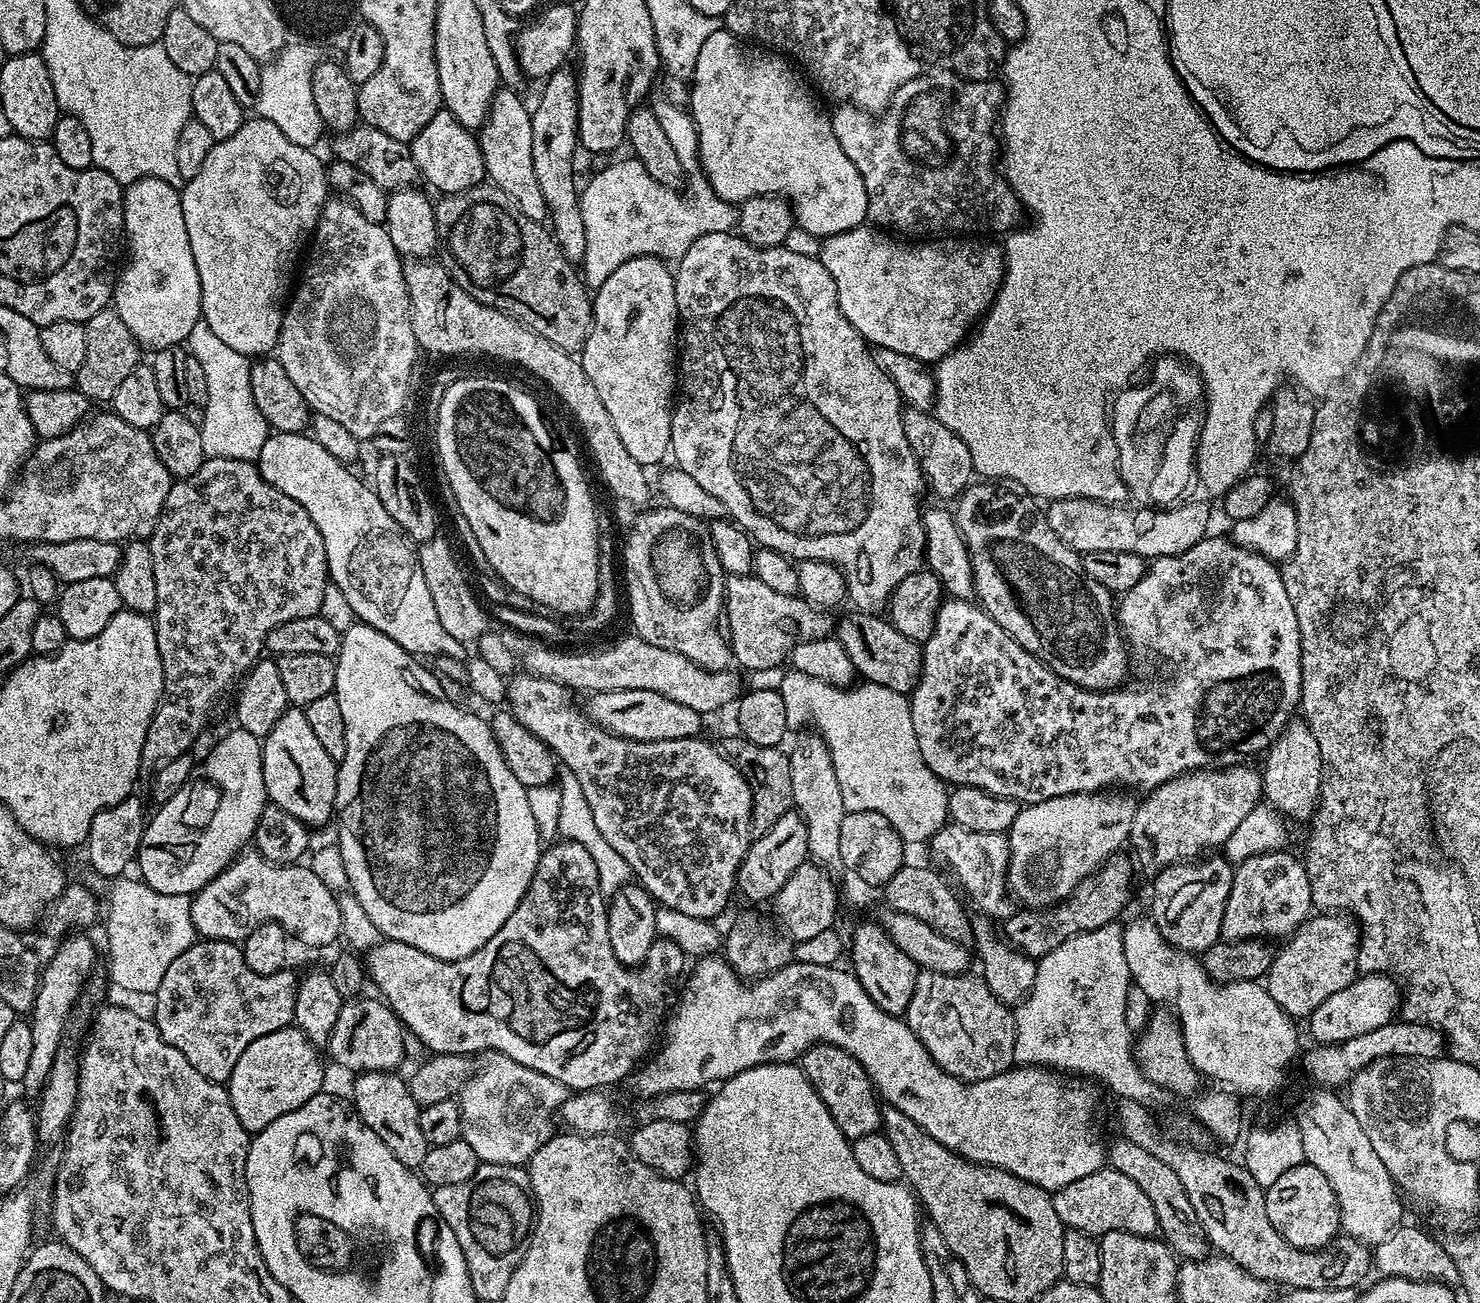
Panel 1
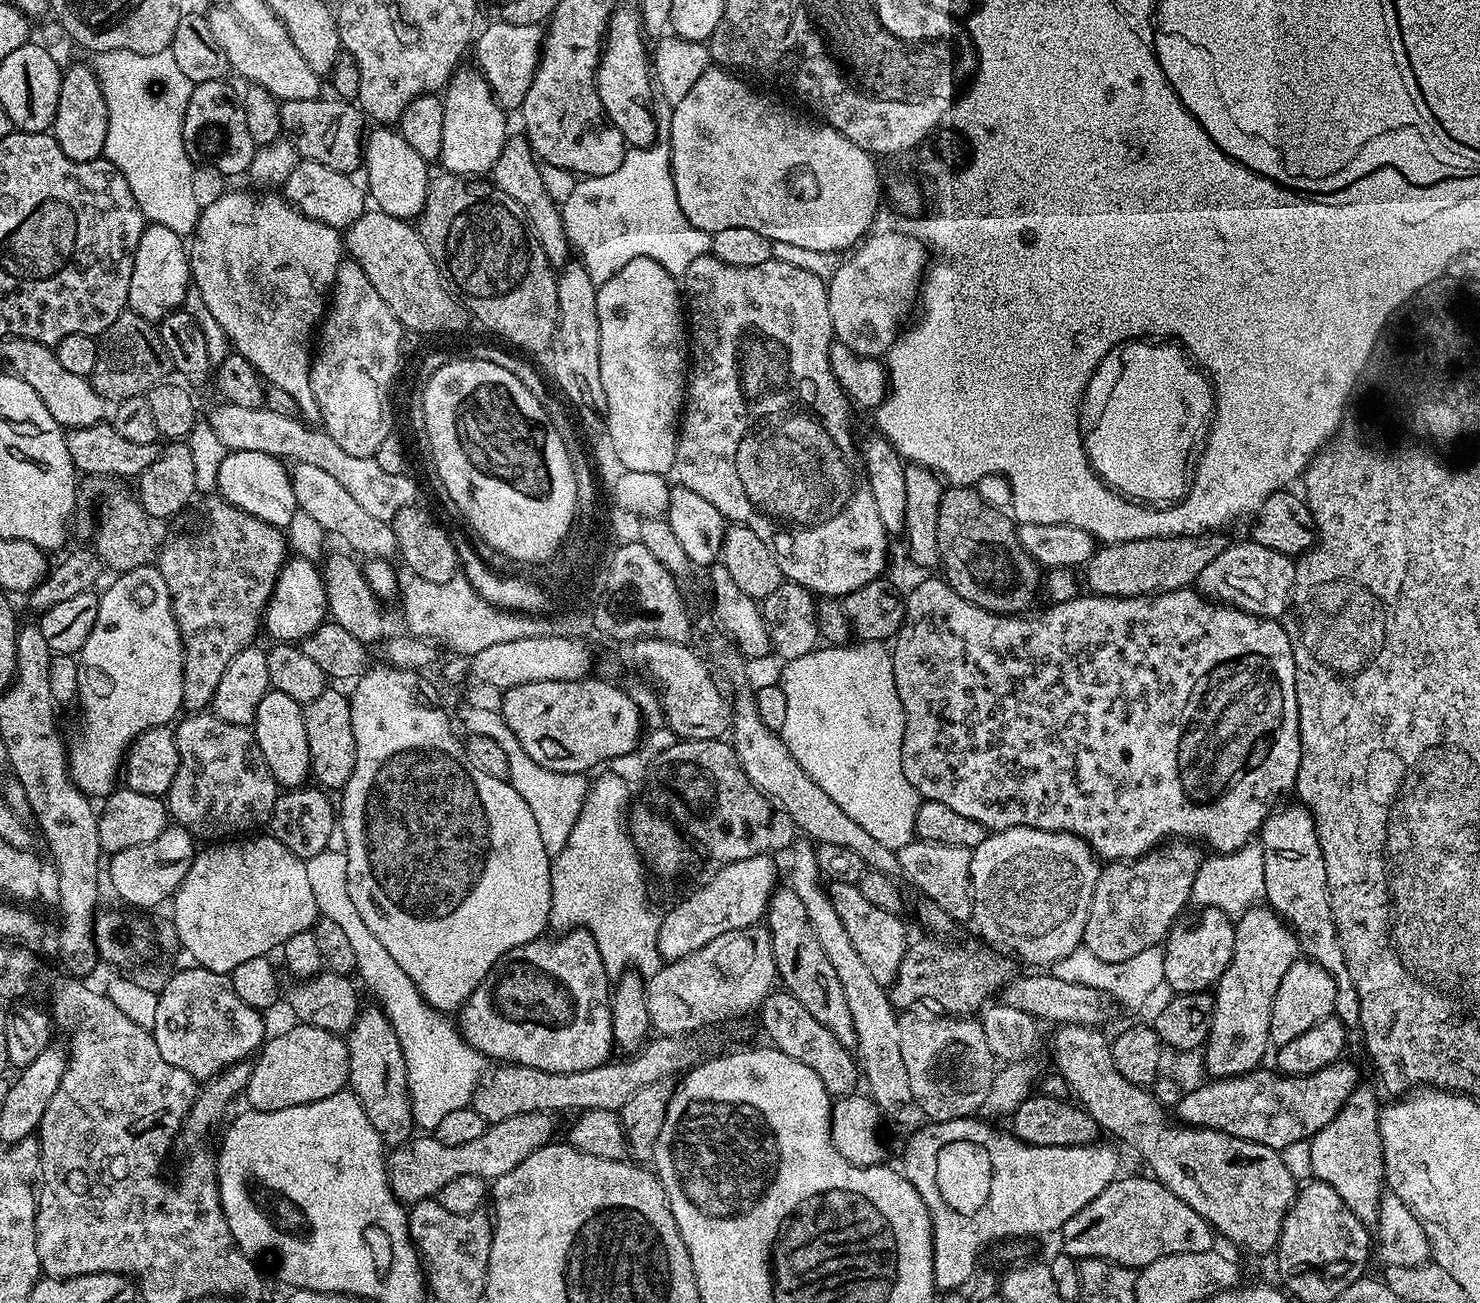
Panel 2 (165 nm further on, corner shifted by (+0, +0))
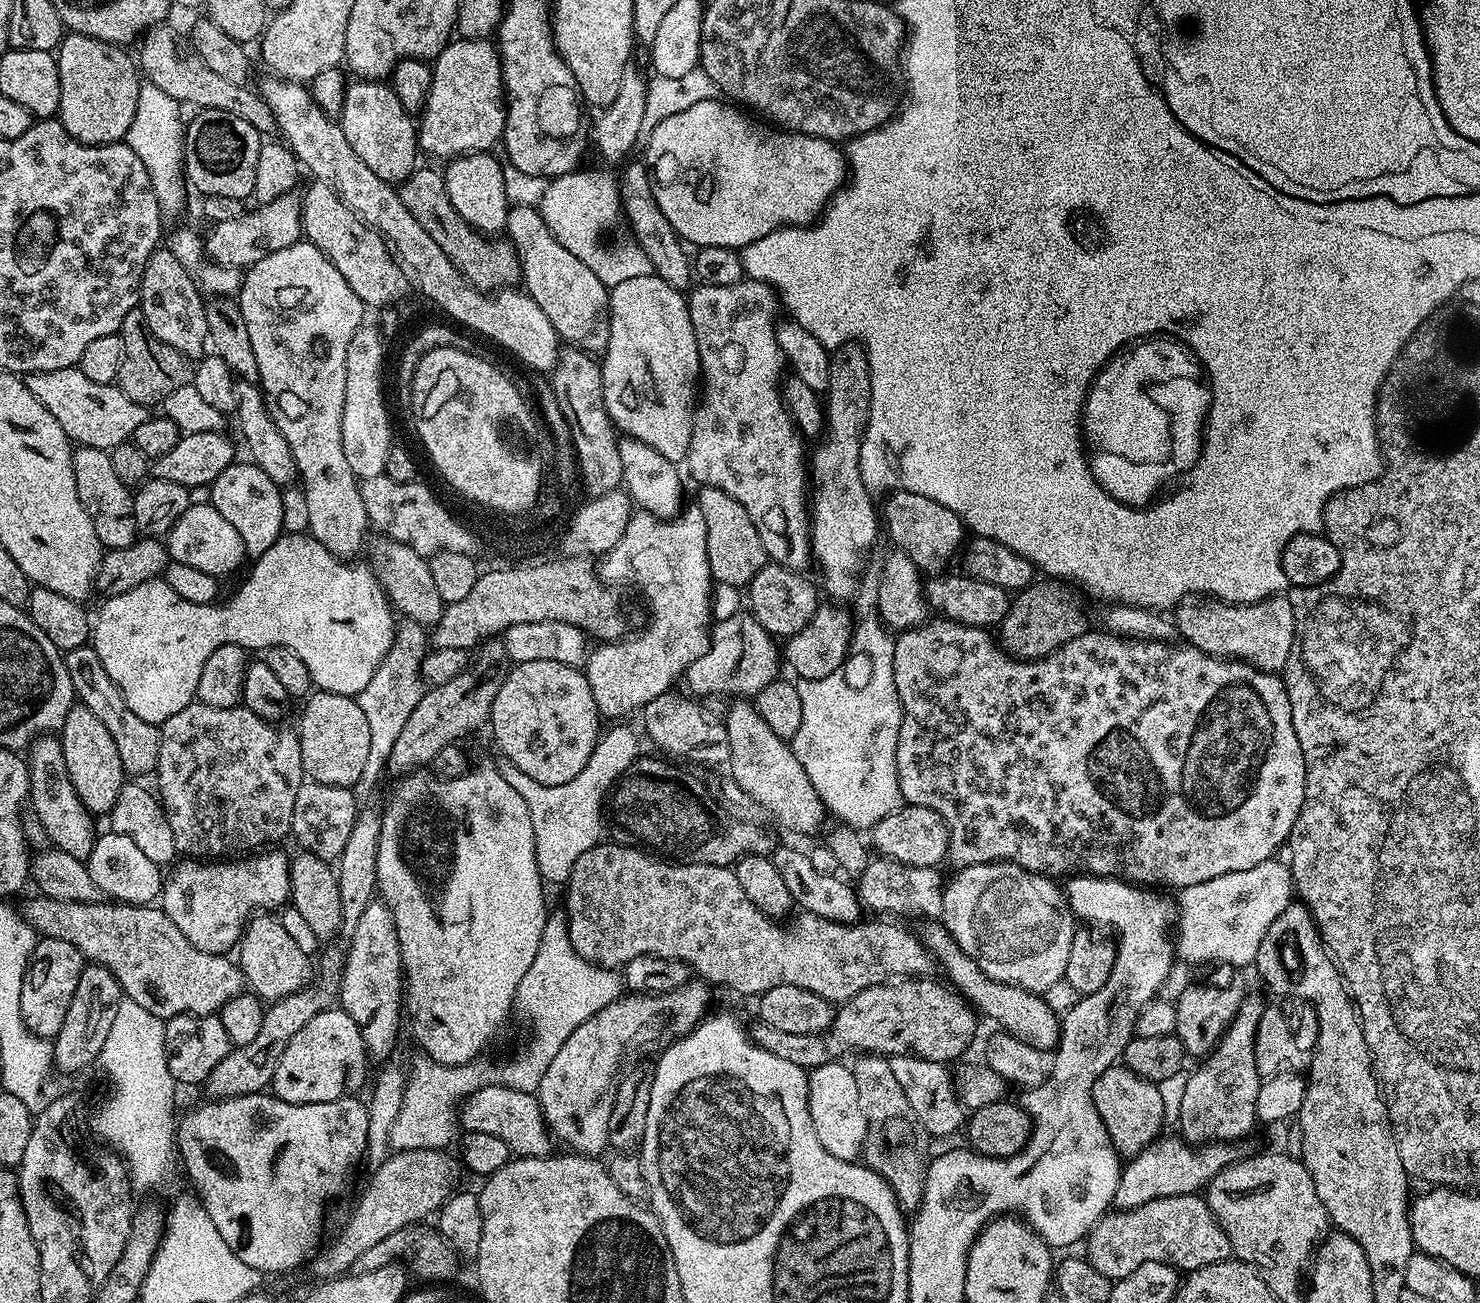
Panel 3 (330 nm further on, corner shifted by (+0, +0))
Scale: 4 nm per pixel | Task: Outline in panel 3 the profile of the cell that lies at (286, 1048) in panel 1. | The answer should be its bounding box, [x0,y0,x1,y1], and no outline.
[270,1006,370,1104]

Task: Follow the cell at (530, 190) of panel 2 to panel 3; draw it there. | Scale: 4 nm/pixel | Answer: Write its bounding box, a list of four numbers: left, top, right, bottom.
[504,204,610,353]

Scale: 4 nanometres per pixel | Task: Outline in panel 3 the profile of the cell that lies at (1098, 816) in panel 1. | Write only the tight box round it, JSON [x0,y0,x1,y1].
[942,860,1078,994]

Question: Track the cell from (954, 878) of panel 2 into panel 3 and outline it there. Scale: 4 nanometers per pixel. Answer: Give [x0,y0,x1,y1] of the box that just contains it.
[856,857,944,920]

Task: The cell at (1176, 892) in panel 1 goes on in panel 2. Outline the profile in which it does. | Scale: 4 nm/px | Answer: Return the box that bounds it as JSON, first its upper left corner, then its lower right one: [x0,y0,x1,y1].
[1163,908,1234,993]

